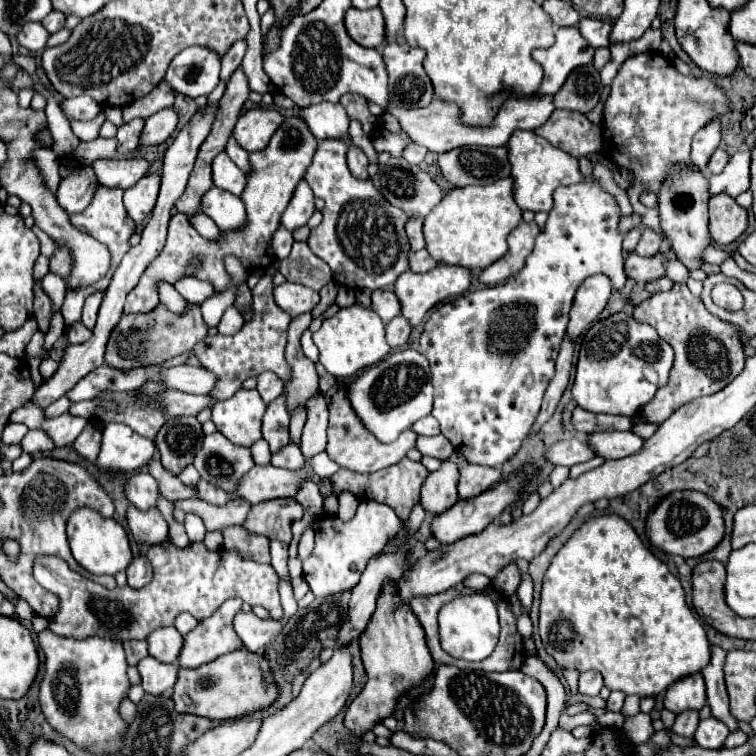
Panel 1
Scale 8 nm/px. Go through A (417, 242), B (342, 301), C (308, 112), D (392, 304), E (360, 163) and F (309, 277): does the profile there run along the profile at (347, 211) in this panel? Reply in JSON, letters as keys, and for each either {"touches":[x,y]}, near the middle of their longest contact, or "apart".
{"A":{"touches":[406,235]},"B":{"touches":[348,287]},"C":{"touches":[329,138]},"D":{"touches":[383,288]},"E":{"touches":[349,170]},"F":{"touches":[320,258]}}

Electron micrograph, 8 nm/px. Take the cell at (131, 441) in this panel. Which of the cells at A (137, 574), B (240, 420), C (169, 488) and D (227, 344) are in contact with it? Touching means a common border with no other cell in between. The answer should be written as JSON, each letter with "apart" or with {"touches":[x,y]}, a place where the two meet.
{"A":"apart","B":"apart","C":{"touches":[148,461]},"D":"apart"}

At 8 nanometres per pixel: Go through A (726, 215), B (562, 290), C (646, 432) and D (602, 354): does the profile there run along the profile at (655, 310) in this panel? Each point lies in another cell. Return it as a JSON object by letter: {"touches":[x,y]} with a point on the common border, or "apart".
{"A":"apart","B":"apart","C":{"touches":[648,422]},"D":{"touches":[673,357]}}

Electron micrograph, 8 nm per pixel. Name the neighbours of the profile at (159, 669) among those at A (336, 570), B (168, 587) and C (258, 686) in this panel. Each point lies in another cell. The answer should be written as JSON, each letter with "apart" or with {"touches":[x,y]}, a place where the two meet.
{"A":"apart","B":"apart","C":{"touches":[176,680]}}

